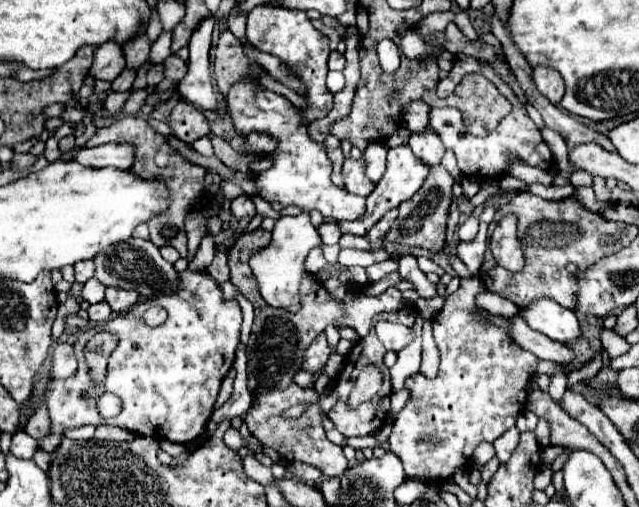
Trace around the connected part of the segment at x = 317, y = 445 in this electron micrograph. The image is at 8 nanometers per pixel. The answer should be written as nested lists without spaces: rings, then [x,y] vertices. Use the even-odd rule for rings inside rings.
[[[258,228],[250,234],[242,234],[238,238],[238,242],[228,250],[230,282],[256,308],[254,310],[256,318],[254,318],[252,334],[250,334],[250,340],[246,344],[248,372],[250,372],[248,374],[248,388],[254,394],[256,404],[254,404],[254,408],[248,410],[246,424],[248,424],[248,430],[252,432],[252,436],[256,436],[264,446],[278,450],[280,456],[286,458],[288,462],[300,460],[300,462],[306,462],[310,466],[316,466],[318,470],[322,470],[324,476],[342,476],[342,472],[348,468],[348,460],[342,454],[342,446],[332,444],[324,434],[324,428],[322,428],[324,416],[318,410],[318,392],[316,390],[304,390],[304,388],[296,386],[292,382],[292,378],[294,378],[296,372],[300,372],[300,364],[302,364],[302,356],[304,356],[306,348],[312,344],[312,340],[318,334],[324,332],[326,326],[354,328],[360,334],[360,338],[364,338],[370,332],[370,324],[372,324],[372,318],[376,314],[396,312],[406,302],[404,302],[398,288],[388,288],[380,296],[366,296],[366,294],[346,292],[344,304],[340,308],[340,304],[326,292],[326,288],[312,274],[306,274],[306,280],[302,280],[302,286],[300,286],[302,308],[296,314],[288,314],[284,310],[270,308],[262,300],[262,296],[258,292],[258,282],[254,280],[254,276],[250,272],[250,266],[248,266],[250,252],[256,252],[258,248],[264,248],[266,244],[270,244],[270,234],[262,228]],[[306,400],[312,402],[308,412],[304,412],[300,418],[294,418],[294,420],[282,418],[282,412],[286,408],[290,408],[298,402],[306,402]]]

